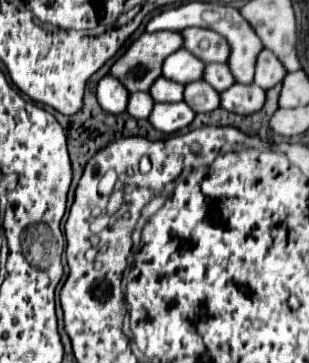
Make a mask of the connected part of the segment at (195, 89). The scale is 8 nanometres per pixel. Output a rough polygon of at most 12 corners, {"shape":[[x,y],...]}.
{"shape":[[206,81],[184,85],[184,103],[194,113],[218,107],[218,91]]}

